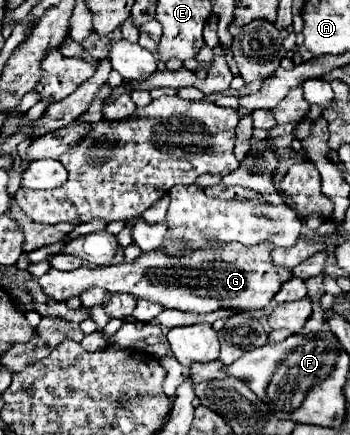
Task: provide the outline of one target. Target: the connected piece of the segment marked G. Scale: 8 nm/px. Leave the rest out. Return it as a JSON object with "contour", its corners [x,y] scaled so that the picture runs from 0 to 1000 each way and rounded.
{"contour":[[[769,556],[740,566],[694,566],[694,561],[643,561],[637,570],[591,570],[540,579],[534,589],[471,589],[454,575],[403,584],[380,607],[334,607],[300,616],[220,616],[203,625],[169,625],[146,616],[106,648],[117,667],[151,685],[157,694],[186,694],[203,680],[226,680],[237,667],[277,657],[306,671],[357,671],[386,685],[409,685],[426,694],[449,694],[466,708],[500,708],[557,722],[614,717],[626,708],[671,708],[689,717],[723,717],[757,708],[774,685],[797,671],[803,653],[826,644],[837,630],[820,616],[774,607]]]}

